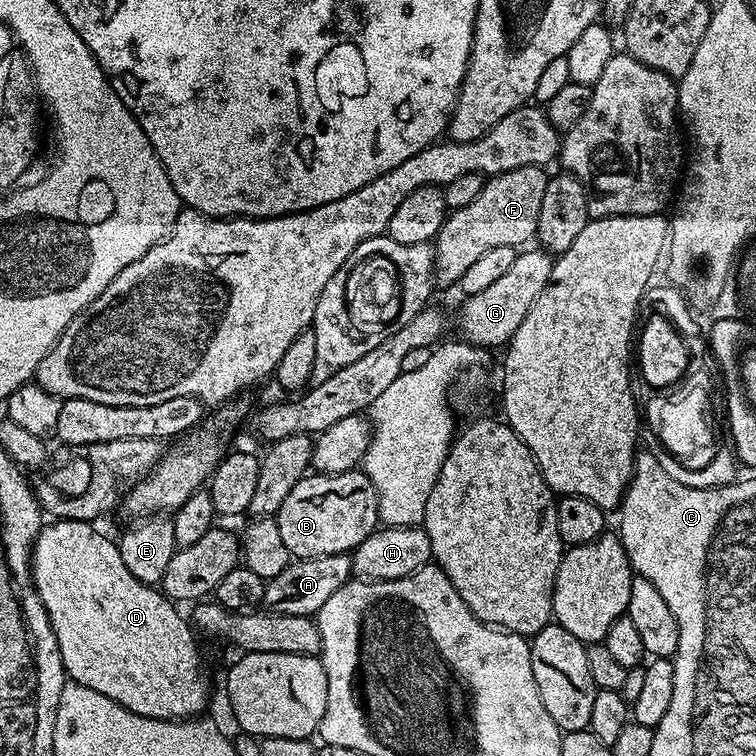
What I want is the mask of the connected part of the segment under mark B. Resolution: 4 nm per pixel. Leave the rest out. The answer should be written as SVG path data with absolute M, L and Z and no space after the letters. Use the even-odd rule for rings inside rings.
M362 470L330 474L329 476L323 474L303 476L298 482L298 486L294 486L294 490L290 490L290 495L287 496L286 502L282 502L275 517L286 550L292 557L301 560L326 554L351 553L371 532L376 531L380 519L376 491L370 478Z

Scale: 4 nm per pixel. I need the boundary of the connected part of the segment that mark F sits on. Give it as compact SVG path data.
M527 164L518 170L503 172L497 176L487 177L482 186L482 194L470 202L470 206L462 206L449 211L444 219L444 225L438 230L434 241L434 280L437 285L459 285L462 274L472 265L483 252L494 250L497 246L524 246L535 237L538 226L538 214L542 210L542 198L546 194L546 186L550 179L549 173L543 167Z

